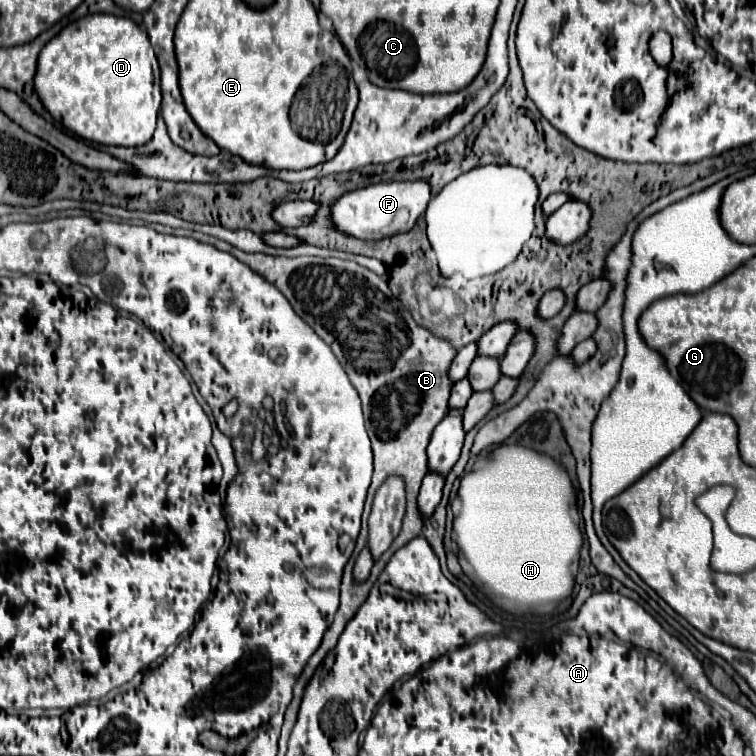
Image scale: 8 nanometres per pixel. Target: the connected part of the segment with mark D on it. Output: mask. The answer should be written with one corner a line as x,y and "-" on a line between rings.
112,14
84,16
54,36
38,56
34,88
40,102
54,120
62,122
80,138
110,146
146,144
154,134
162,100
160,68
146,30
134,24
130,18
118,18

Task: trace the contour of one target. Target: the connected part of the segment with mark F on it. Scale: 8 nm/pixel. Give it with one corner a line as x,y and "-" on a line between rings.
384,182
372,184
366,188
358,188
352,192
344,192
330,206
330,224
332,230
354,236
358,240
378,240
394,234
410,232
416,224
418,216
424,214
430,202
430,186
428,182

